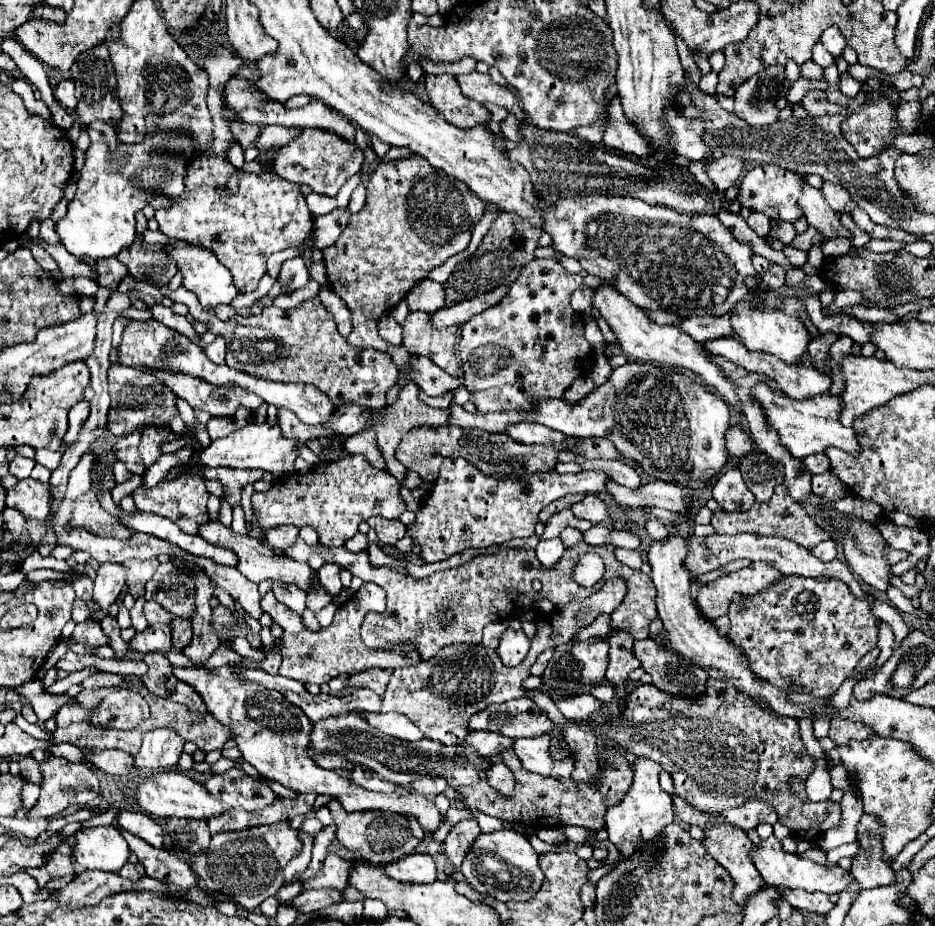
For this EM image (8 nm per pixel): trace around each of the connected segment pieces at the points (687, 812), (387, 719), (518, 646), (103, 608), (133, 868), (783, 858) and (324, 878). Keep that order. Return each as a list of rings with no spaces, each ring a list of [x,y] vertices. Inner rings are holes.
[[[673,794],[673,804],[675,804],[675,812],[679,814],[679,818],[685,824],[697,824],[701,828],[705,828],[705,824],[709,824],[707,818],[711,818],[711,816],[707,812],[699,812],[697,808],[693,808],[691,804],[687,804],[683,798],[679,798],[675,794]]]
[[[363,712],[361,716],[371,726],[381,730],[383,734],[389,734],[389,736],[395,736],[395,738],[401,738],[401,740],[409,740],[409,742],[423,738],[423,734],[417,730],[417,726],[413,726],[409,722],[409,718],[405,718],[399,712],[379,712],[379,714]]]
[[[507,628],[501,636],[497,654],[499,654],[501,662],[505,662],[505,666],[513,668],[513,666],[519,666],[527,658],[529,646],[531,646],[531,642],[523,632],[515,632],[515,630]]]
[[[105,562],[99,566],[97,578],[95,578],[95,592],[93,592],[93,598],[99,604],[99,612],[93,614],[93,618],[101,620],[103,616],[107,616],[109,606],[115,602],[123,586],[125,586],[125,566],[123,564]]]
[[[127,862],[127,866],[123,866],[123,868],[119,870],[119,874],[121,874],[123,878],[129,878],[129,880],[137,880],[137,878],[145,876],[143,866],[141,866],[141,864],[131,864],[131,862]]]
[[[771,836],[767,840],[761,842],[761,846],[757,846],[757,852],[751,856],[755,868],[759,870],[759,874],[763,876],[763,880],[769,886],[785,886],[785,888],[803,888],[807,892],[825,892],[825,894],[839,894],[841,890],[849,888],[855,878],[851,874],[851,870],[843,870],[841,866],[821,866],[815,864],[811,860],[801,858],[799,854],[791,854],[785,852],[781,842]]]
[[[329,852],[325,858],[323,870],[313,876],[309,882],[303,884],[305,890],[309,888],[333,888],[333,890],[345,890],[349,878],[349,860],[339,858],[337,854]]]

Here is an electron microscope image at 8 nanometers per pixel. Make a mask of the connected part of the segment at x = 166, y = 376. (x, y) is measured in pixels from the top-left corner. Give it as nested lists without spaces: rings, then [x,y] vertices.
[[[149,370],[149,372],[157,376],[163,384],[167,384],[179,398],[187,400],[193,408],[205,410],[211,416],[233,416],[241,406],[249,410],[257,410],[261,404],[265,404],[259,396],[249,394],[239,386],[217,388],[205,380],[185,374],[173,374],[161,370]]]

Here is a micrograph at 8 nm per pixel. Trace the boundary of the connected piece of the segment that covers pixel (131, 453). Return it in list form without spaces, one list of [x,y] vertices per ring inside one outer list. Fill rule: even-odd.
[[[125,450],[125,452],[115,452],[115,458],[117,460],[121,460],[129,470],[133,470],[135,474],[143,474],[145,472],[145,466],[141,466],[141,458],[139,458],[139,452],[137,450]],[[121,456],[125,456],[125,458],[121,458]]]

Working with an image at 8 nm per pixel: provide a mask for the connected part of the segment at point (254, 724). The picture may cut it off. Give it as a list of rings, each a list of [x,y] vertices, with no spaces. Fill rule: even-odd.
[[[221,666],[217,670],[207,668],[175,668],[175,678],[189,684],[197,690],[197,694],[205,700],[207,710],[225,726],[231,726],[233,738],[239,744],[239,750],[243,754],[243,760],[249,762],[259,774],[263,774],[269,780],[275,780],[291,790],[303,792],[303,794],[325,794],[335,798],[347,812],[359,812],[359,810],[391,810],[401,816],[415,816],[421,824],[423,832],[433,836],[439,826],[443,824],[445,816],[437,810],[435,802],[425,798],[423,794],[383,794],[373,792],[363,786],[353,784],[353,780],[341,778],[333,770],[325,770],[313,762],[311,748],[309,748],[309,730],[311,720],[305,716],[305,712],[297,706],[293,706],[281,692],[267,690],[263,686],[245,682],[233,674],[231,666]]]

